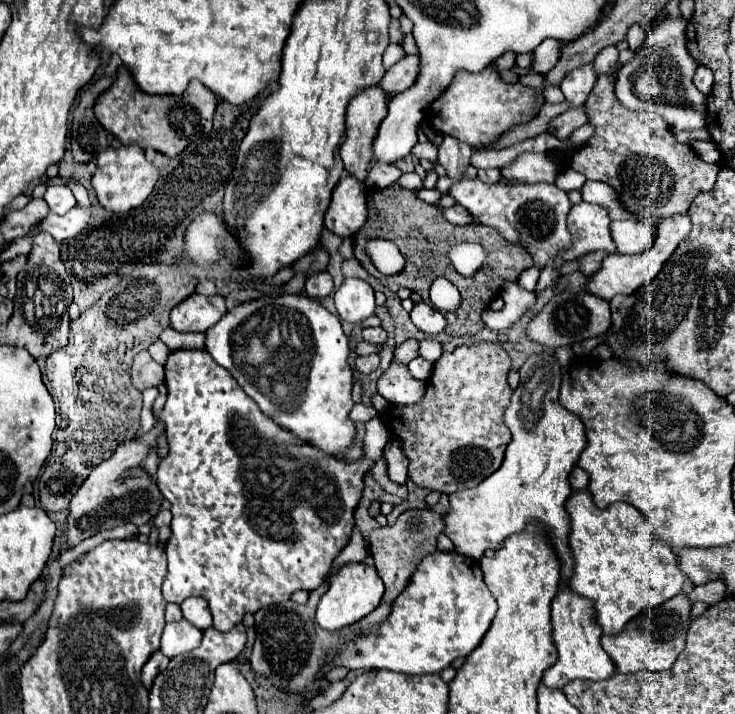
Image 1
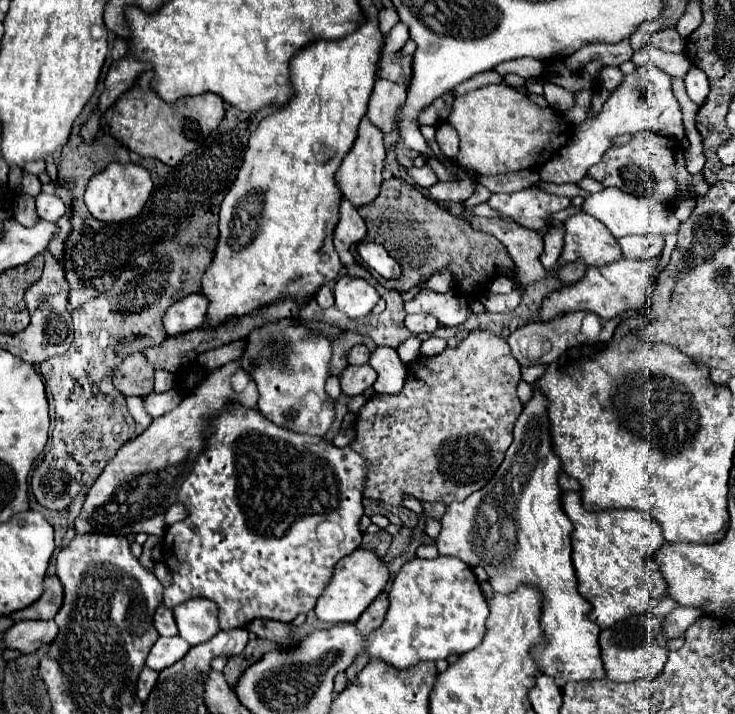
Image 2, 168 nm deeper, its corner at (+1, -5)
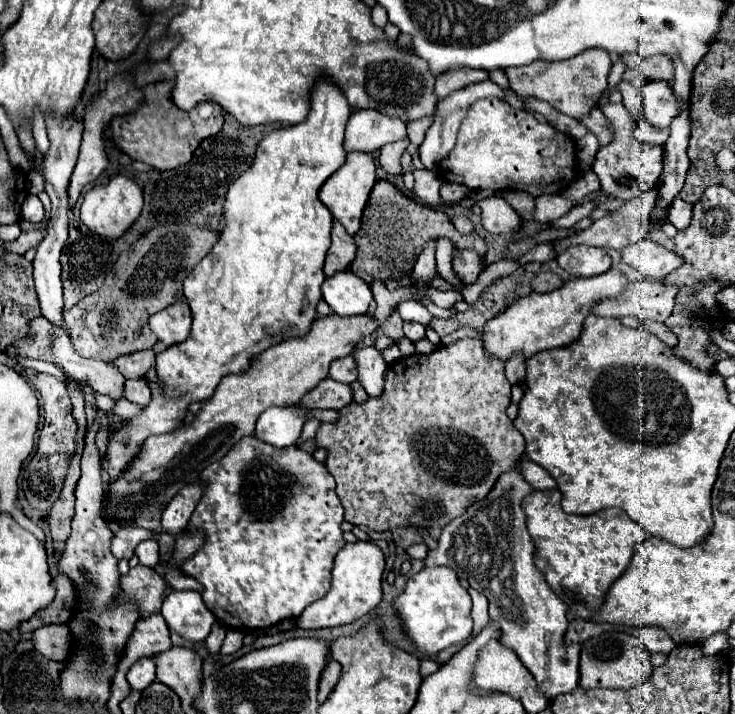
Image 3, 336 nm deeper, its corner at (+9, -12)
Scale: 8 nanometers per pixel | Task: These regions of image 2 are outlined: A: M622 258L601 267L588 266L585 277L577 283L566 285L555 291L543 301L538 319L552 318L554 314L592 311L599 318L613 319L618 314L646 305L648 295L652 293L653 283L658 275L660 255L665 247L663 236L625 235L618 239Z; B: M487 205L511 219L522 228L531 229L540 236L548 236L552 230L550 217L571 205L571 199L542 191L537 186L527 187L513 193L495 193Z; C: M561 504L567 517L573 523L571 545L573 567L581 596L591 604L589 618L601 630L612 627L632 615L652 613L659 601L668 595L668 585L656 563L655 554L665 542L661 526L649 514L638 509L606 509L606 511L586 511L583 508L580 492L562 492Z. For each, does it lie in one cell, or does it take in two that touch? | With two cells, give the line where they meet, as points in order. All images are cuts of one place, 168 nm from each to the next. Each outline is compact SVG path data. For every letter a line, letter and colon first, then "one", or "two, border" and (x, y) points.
A: two, border (622, 257), (639, 259), (659, 258)
B: one
C: one

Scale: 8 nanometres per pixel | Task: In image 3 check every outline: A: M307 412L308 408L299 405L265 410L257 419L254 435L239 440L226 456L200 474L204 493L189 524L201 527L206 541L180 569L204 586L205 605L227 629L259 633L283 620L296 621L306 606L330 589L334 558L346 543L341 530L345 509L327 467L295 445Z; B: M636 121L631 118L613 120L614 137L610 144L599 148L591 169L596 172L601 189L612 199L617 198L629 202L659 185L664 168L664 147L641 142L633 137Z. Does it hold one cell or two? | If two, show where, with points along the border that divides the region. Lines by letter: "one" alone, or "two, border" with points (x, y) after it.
A: two, border (253, 437), (279, 448), (291, 444), (294, 445)
B: one

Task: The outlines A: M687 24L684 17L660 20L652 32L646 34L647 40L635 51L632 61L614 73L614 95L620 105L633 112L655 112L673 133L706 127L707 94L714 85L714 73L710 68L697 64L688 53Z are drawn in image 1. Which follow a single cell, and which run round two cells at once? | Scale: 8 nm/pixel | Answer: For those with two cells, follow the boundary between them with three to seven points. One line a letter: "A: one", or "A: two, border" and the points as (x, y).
A: two, border (698, 64), (692, 76), (692, 82), (698, 90), (706, 95)

